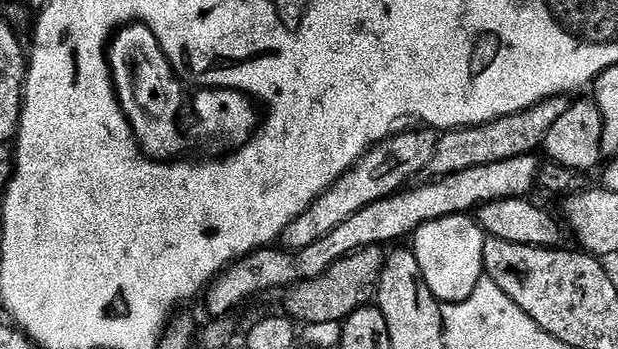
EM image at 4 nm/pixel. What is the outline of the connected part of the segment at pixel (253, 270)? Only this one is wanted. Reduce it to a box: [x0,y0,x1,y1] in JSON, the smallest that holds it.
[204,153,538,318]

